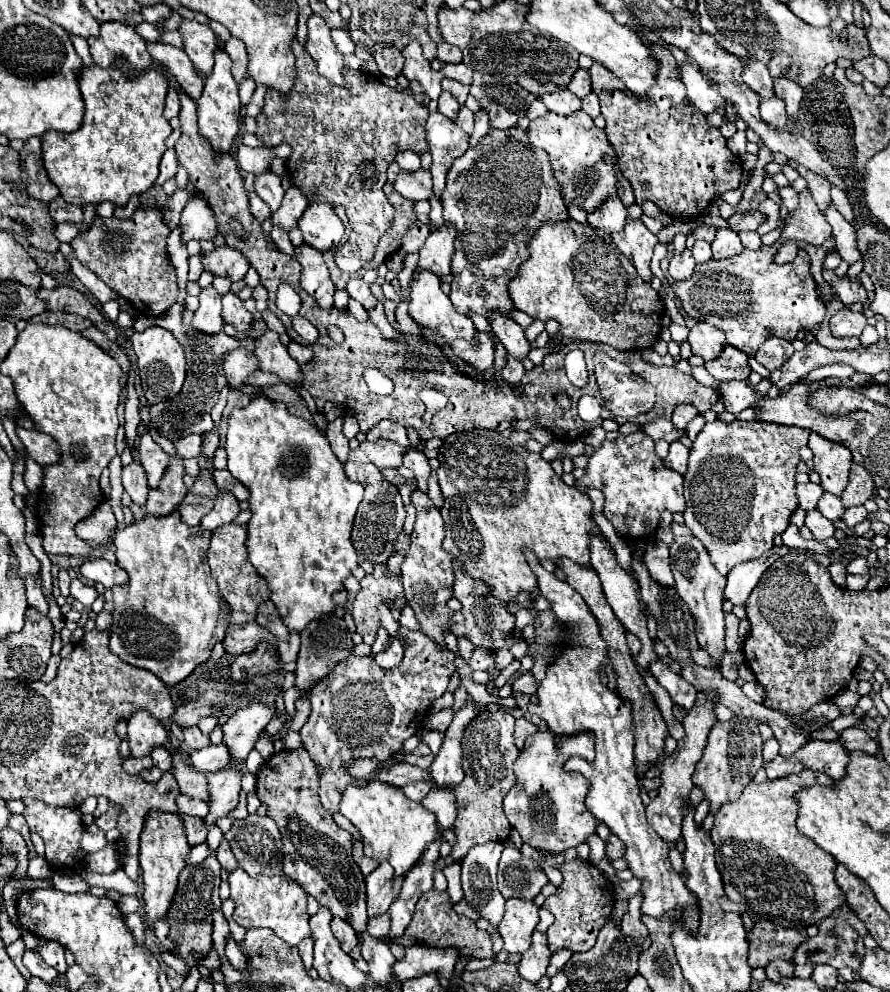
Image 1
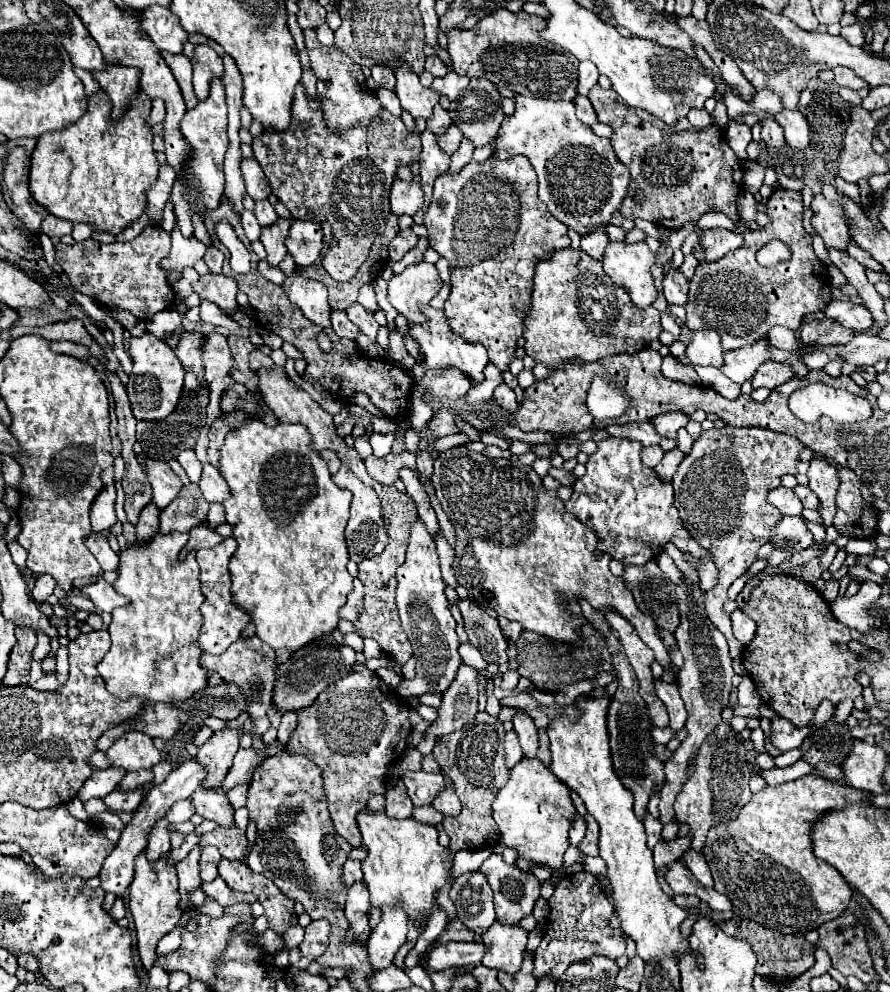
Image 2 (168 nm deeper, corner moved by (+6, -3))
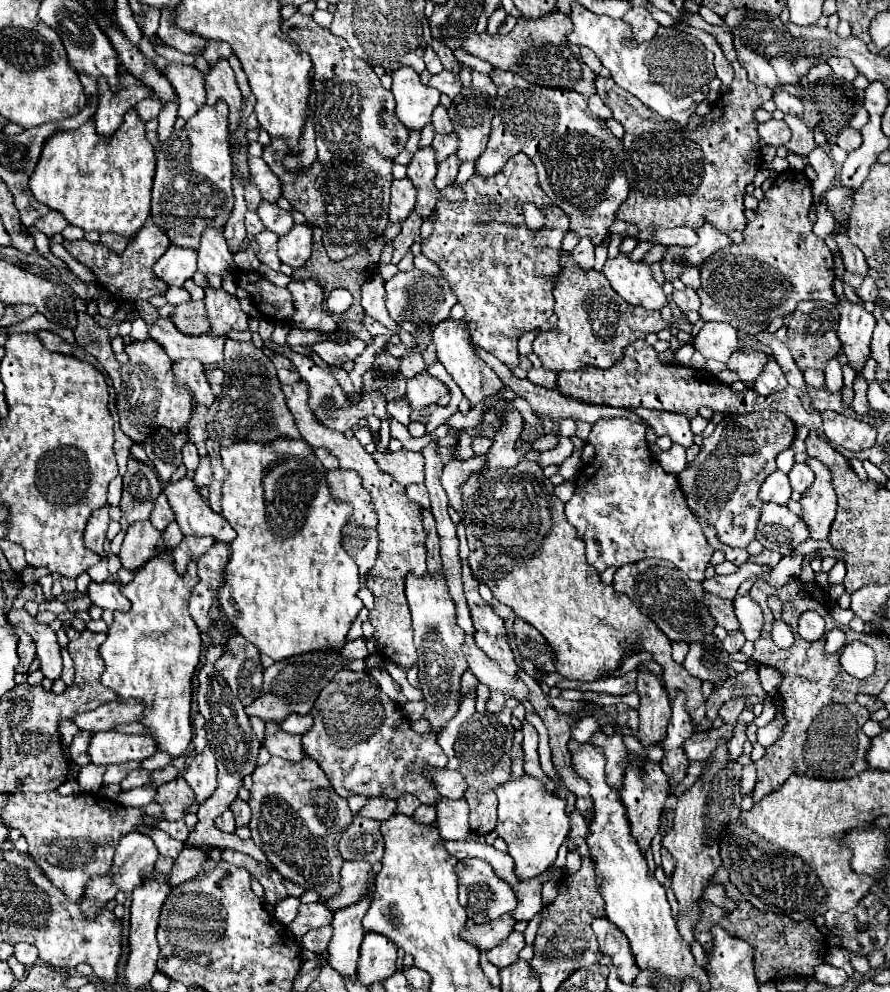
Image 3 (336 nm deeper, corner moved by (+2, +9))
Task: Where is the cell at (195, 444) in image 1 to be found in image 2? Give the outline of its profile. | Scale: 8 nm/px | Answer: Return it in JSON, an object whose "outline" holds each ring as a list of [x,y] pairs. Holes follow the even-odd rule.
{"outline":[[[187,449],[187,451],[181,451],[177,461],[181,463],[181,467],[185,469],[187,477],[191,479],[191,483],[197,483],[199,477],[201,477],[201,463],[199,459],[195,457],[195,451],[193,449]]]}

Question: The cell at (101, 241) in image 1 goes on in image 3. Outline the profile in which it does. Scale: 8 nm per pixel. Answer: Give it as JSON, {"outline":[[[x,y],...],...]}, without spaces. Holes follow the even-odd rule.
{"outline":[[[143,225],[133,235],[133,239],[129,241],[127,249],[121,255],[117,255],[113,249],[109,249],[103,243],[91,243],[87,239],[67,241],[65,249],[69,251],[69,255],[73,259],[77,259],[85,267],[89,267],[91,273],[95,275],[97,283],[103,285],[117,301],[135,303],[135,301],[149,301],[155,295],[165,295],[167,283],[163,283],[163,279],[159,279],[153,273],[153,265],[167,251],[169,245],[171,245],[171,241],[169,241],[165,229],[161,229],[159,225]]]}

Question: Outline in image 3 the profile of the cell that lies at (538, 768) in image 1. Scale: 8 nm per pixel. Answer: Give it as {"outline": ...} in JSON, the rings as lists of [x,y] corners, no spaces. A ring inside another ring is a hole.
{"outline":[[[521,775],[495,789],[499,799],[497,833],[507,841],[507,851],[515,859],[515,875],[519,879],[533,879],[541,875],[555,859],[563,839],[569,835],[569,815],[565,813],[565,799],[551,795],[533,775]]]}

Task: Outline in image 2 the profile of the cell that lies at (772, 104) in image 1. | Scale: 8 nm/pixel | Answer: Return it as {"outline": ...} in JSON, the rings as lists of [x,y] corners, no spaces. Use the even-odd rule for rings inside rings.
{"outline":[[[773,117],[761,119],[761,125],[763,125],[763,131],[761,131],[763,143],[765,143],[769,149],[781,149],[781,147],[785,145],[785,137],[783,137],[781,125],[779,125]]]}

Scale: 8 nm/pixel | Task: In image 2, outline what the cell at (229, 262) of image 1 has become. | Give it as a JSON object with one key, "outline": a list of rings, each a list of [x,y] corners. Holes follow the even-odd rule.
{"outline":[[[207,273],[205,277],[199,279],[199,283],[193,285],[193,291],[207,301],[213,301],[223,313],[233,315],[233,311],[237,309],[237,283],[225,275],[213,275]]]}

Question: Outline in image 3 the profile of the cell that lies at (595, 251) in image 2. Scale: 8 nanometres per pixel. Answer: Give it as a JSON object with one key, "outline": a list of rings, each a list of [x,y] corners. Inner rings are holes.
{"outline":[[[583,237],[579,241],[579,245],[573,249],[573,257],[583,269],[591,269],[595,265],[595,245],[591,237]]]}

